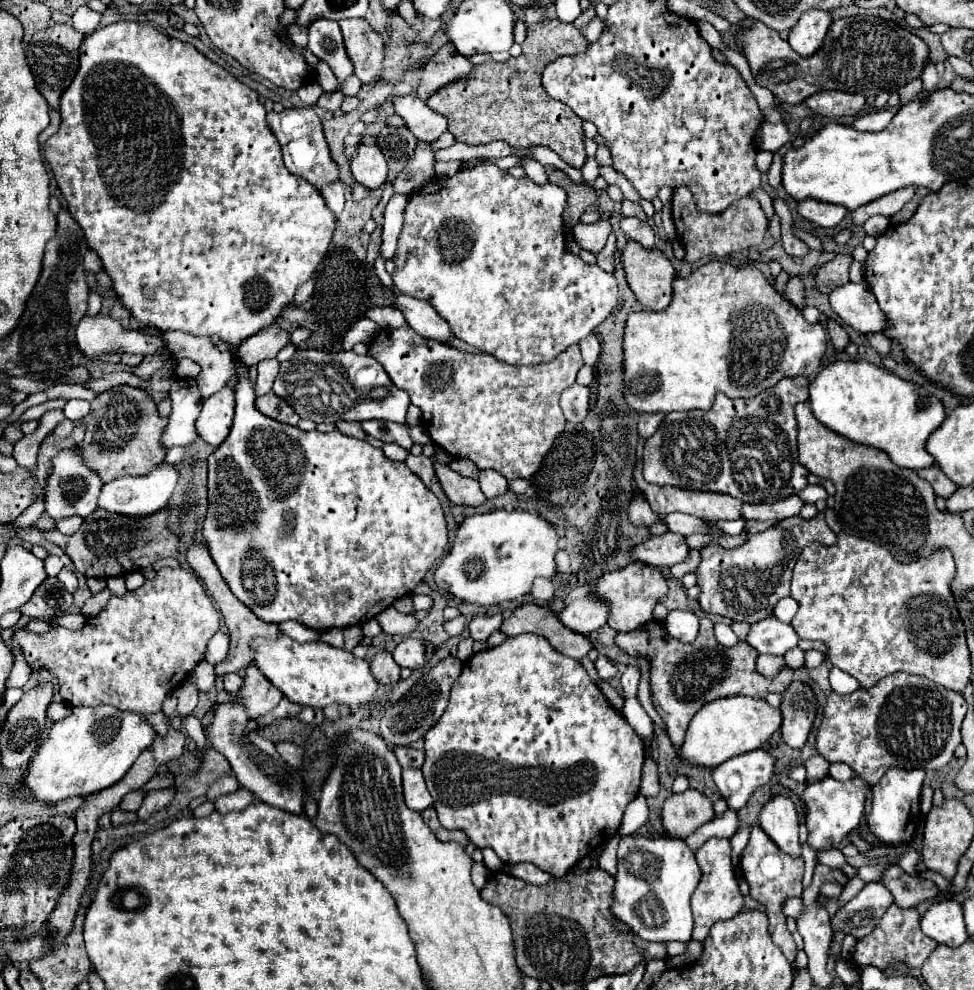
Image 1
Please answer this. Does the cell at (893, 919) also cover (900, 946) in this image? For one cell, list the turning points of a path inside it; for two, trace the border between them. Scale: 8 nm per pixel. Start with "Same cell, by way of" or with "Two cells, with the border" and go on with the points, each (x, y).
Same cell, by way of (889, 935)

